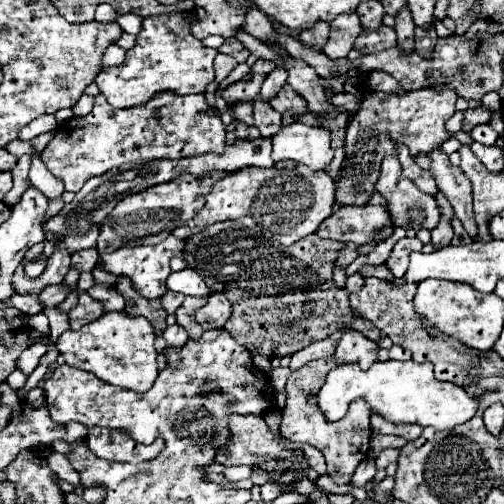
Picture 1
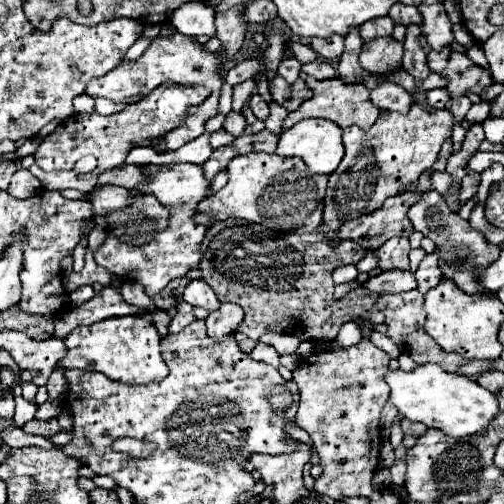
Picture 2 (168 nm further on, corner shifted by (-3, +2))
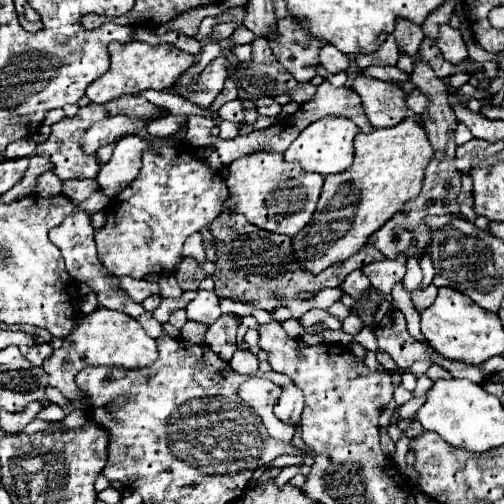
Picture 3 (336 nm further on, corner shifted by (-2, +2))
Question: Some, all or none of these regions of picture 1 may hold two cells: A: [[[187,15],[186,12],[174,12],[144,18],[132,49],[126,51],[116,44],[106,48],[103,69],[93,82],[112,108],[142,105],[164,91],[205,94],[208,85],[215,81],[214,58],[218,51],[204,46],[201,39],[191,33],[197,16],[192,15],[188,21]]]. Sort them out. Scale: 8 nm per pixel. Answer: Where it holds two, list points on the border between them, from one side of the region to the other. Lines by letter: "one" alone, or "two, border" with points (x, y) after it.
A: two, border (127, 51), (125, 58), (119, 65), (103, 66)

